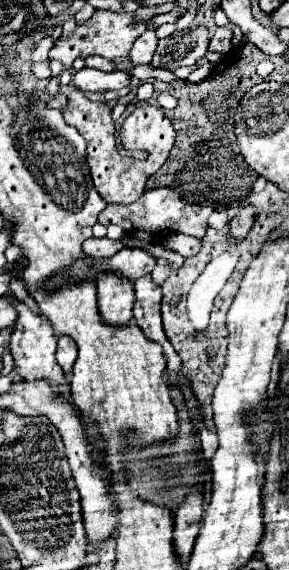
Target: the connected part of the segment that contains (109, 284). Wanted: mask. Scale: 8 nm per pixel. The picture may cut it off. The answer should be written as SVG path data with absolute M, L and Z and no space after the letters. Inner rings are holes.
M99 275L97 305L103 323L111 327L127 327L133 323L133 283L117 275Z

